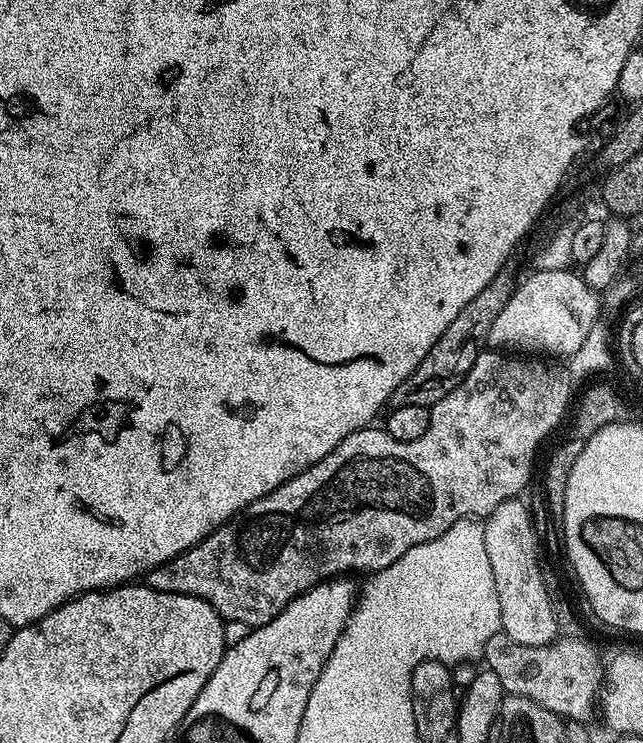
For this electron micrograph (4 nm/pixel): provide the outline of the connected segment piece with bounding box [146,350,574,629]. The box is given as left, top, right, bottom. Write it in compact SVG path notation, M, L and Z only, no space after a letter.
M485 350L481 352L480 357L474 362L474 366L470 370L470 374L466 374L466 378L462 378L462 382L458 382L458 386L454 386L454 390L450 390L450 394L446 394L446 398L442 398L433 404L430 409L430 426L426 426L426 434L422 434L422 438L418 438L414 442L398 442L398 438L394 438L383 427L369 426L359 428L354 434L350 434L346 438L342 438L342 442L338 446L334 446L334 450L330 450L330 454L326 454L326 458L322 458L322 462L314 462L314 466L310 466L306 470L302 470L302 474L298 474L294 478L290 478L282 486L278 486L278 490L274 490L270 494L266 494L262 498L258 498L258 502L254 502L250 506L246 506L231 520L227 520L220 528L216 528L202 542L198 542L192 548L186 549L182 554L178 554L174 558L170 558L166 562L162 562L157 568L152 568L146 573L146 583L149 588L165 592L166 594L186 594L194 598L202 598L206 602L210 602L210 606L214 606L214 610L220 615L221 620L233 620L234 622L246 622L249 629L261 628L266 622L270 622L274 618L278 618L278 614L282 614L282 610L286 610L286 606L290 606L290 602L294 602L294 598L298 598L306 590L310 590L314 585L320 584L323 580L335 580L337 576L345 574L356 574L352 572L368 572L367 574L375 574L383 570L386 566L390 566L390 562L398 562L398 558L402 558L402 554L406 554L406 550L410 550L414 546L418 546L422 542L430 542L434 538L438 538L438 534L446 534L446 530L450 530L450 526L454 526L454 522L466 520L469 518L487 518L488 515L498 506L502 506L502 502L507 500L515 500L521 495L520 491L528 484L528 479L532 476L532 463L536 460L536 451L540 448L540 443L555 430L560 424L560 419L564 416L564 411L569 411L570 405L574 400L573 386L571 374L567 367L563 368L563 363L549 362L544 358L521 358L516 354L509 354L503 350Z

